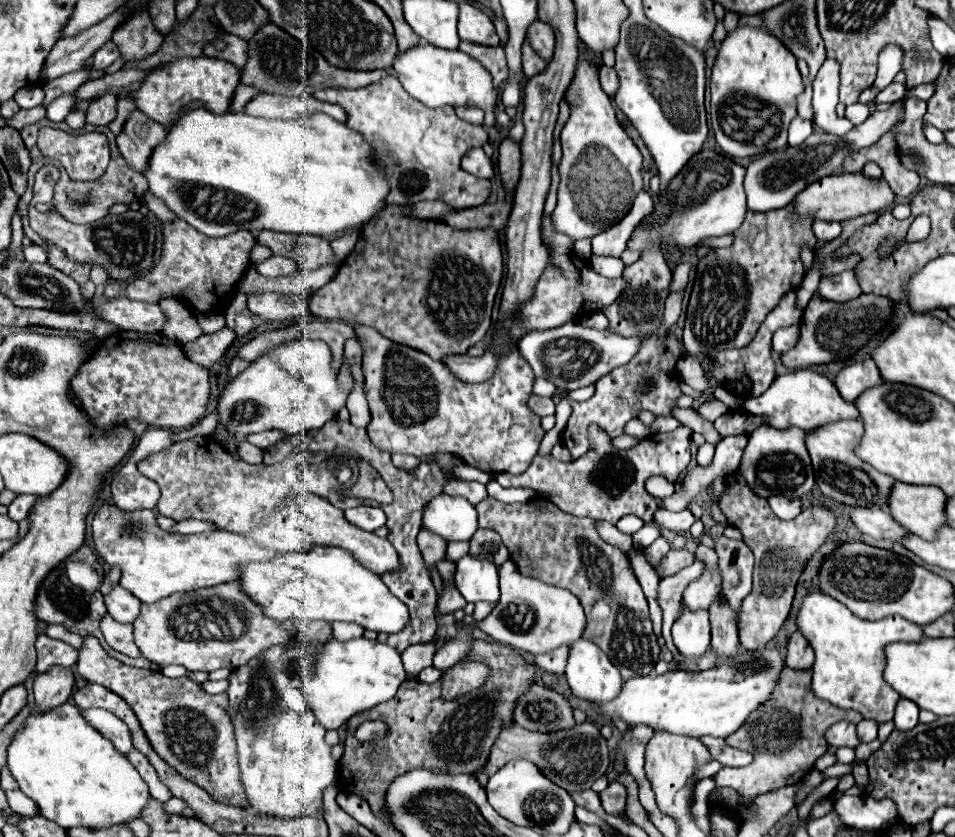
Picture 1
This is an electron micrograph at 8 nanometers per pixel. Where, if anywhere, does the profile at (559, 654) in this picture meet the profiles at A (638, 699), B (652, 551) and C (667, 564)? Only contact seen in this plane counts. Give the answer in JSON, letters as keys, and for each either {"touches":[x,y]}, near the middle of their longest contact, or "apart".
{"A":"apart","B":"apart","C":"apart"}

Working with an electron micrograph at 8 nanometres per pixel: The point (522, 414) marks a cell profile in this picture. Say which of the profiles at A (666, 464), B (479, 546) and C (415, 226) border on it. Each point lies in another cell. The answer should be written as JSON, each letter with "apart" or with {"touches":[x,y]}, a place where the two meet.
{"A":{"touches":[516,473]},"B":"apart","C":{"touches":[402,344]}}

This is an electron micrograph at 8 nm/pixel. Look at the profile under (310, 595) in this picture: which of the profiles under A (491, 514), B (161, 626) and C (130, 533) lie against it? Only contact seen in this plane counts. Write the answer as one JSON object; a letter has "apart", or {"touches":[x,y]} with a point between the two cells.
{"A":"apart","B":{"touches":[274,618]},"C":{"touches":[250,562]}}

